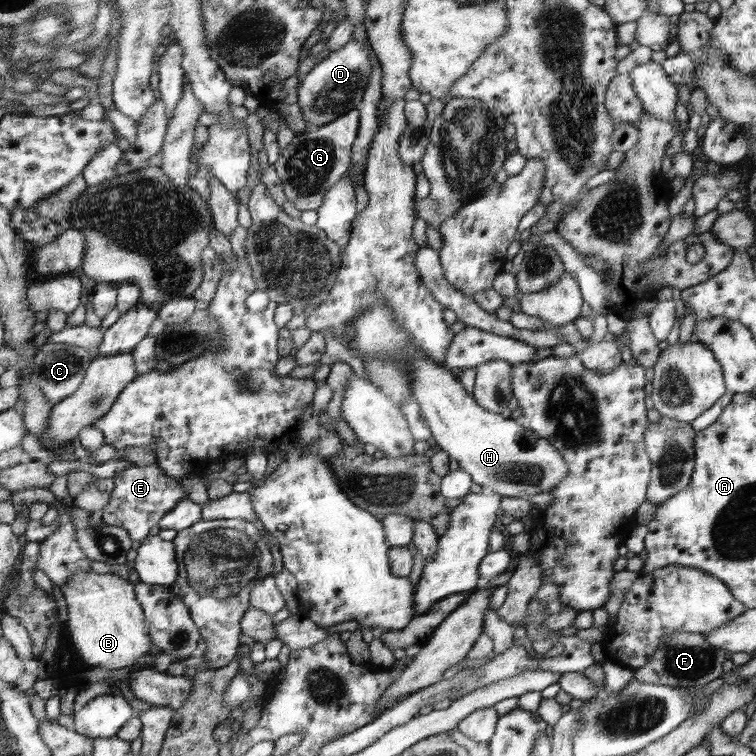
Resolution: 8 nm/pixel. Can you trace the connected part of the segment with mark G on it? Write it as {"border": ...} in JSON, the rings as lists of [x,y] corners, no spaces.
{"border":[[[356,108],[330,124],[308,128],[306,132],[295,135],[293,141],[280,152],[278,160],[271,167],[275,168],[281,179],[287,200],[298,210],[318,209],[324,200],[324,193],[348,171],[358,127],[359,112]]]}

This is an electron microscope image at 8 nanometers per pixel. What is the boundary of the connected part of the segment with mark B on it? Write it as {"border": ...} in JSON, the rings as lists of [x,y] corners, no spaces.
{"border":[[[93,568],[78,569],[70,580],[62,584],[62,594],[68,606],[69,636],[76,648],[76,658],[82,659],[86,664],[101,669],[124,668],[138,664],[138,658],[150,650],[150,638],[146,622],[145,612],[142,612],[141,602],[138,601],[137,592],[134,592],[134,584],[114,576],[114,573],[98,573]]]}

